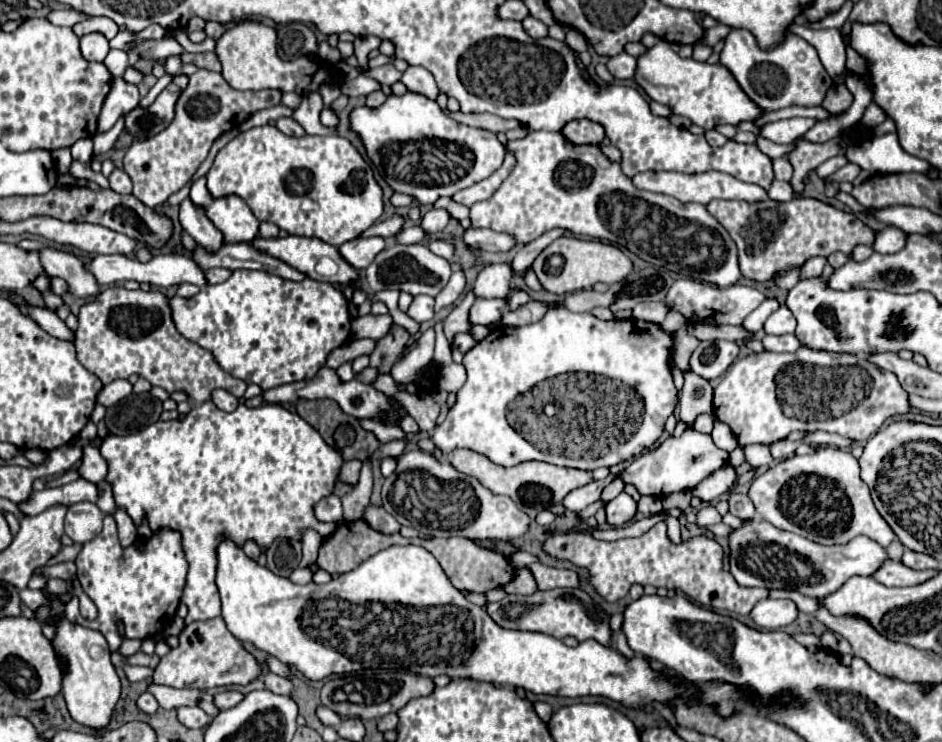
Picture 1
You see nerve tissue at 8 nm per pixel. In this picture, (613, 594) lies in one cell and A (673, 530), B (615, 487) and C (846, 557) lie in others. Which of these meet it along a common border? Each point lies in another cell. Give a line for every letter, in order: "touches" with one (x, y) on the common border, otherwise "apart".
A: touches (668, 536)
B: apart
C: touches (746, 586)

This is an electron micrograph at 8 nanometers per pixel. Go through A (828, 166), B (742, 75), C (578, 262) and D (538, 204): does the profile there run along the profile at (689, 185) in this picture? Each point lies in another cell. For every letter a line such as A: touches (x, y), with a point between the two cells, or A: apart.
A: apart
B: apart
C: apart
D: touches (664, 193)

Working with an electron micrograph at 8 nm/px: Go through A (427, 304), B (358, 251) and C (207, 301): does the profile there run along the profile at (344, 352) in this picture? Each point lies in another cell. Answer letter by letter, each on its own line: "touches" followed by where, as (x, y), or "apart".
A: apart
B: apart
C: touches (334, 350)

